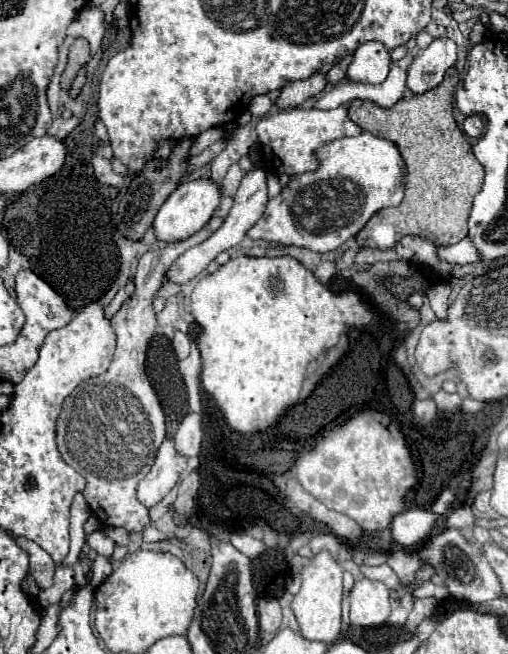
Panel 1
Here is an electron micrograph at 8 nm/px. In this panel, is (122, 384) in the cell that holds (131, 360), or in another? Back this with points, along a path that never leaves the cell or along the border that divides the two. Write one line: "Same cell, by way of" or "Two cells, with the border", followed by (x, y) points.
Same cell, by way of (125, 372)

